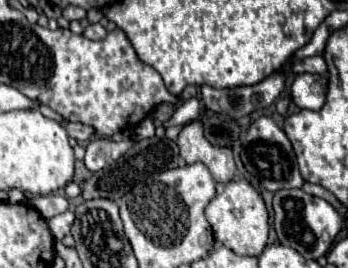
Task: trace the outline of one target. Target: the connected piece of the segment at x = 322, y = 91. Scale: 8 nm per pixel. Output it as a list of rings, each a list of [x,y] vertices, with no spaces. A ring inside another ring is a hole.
[[[302,73],[296,75],[292,83],[292,101],[300,109],[318,111],[326,101],[326,91],[328,91],[328,75]]]

